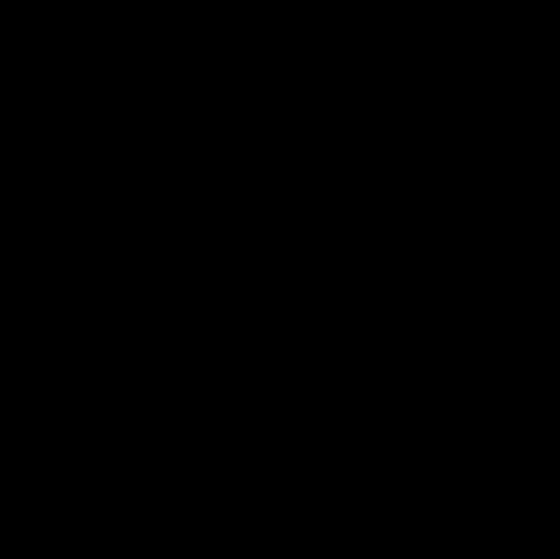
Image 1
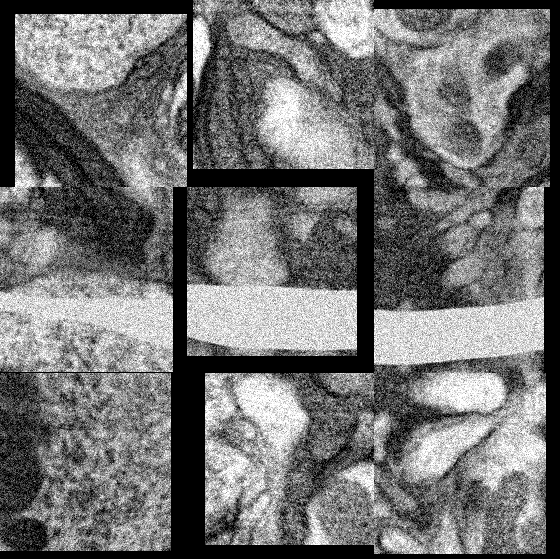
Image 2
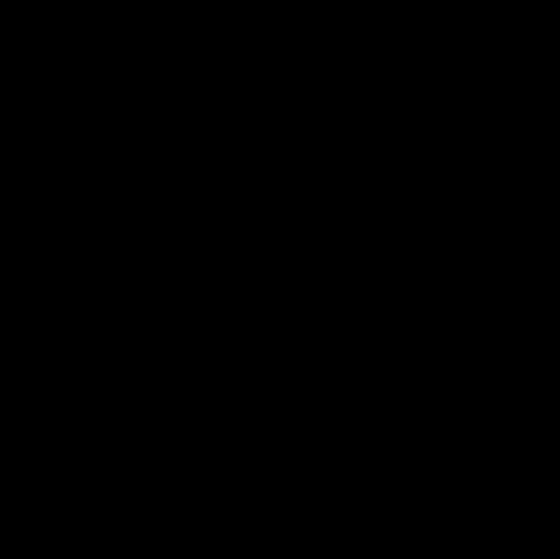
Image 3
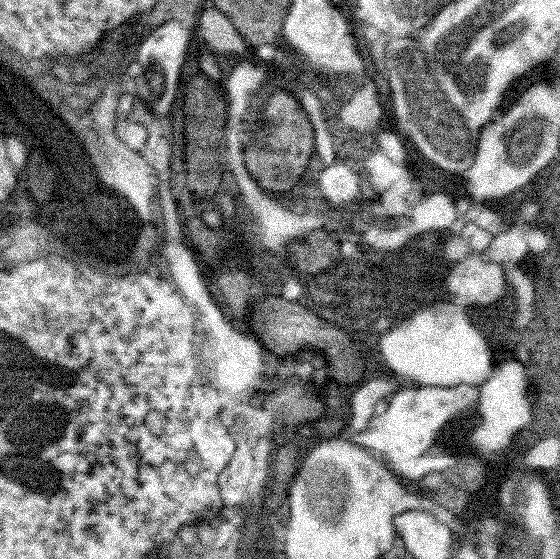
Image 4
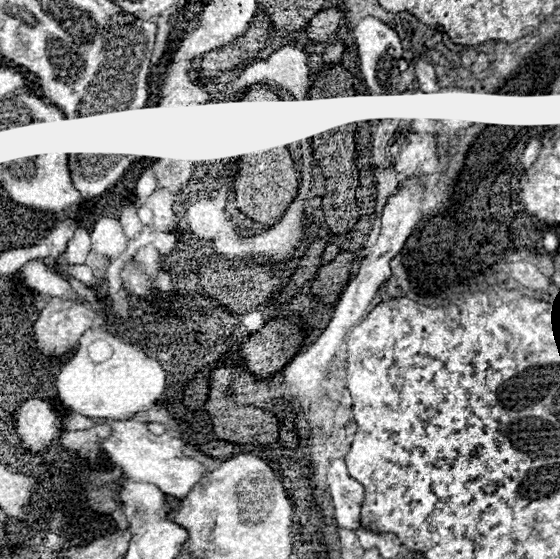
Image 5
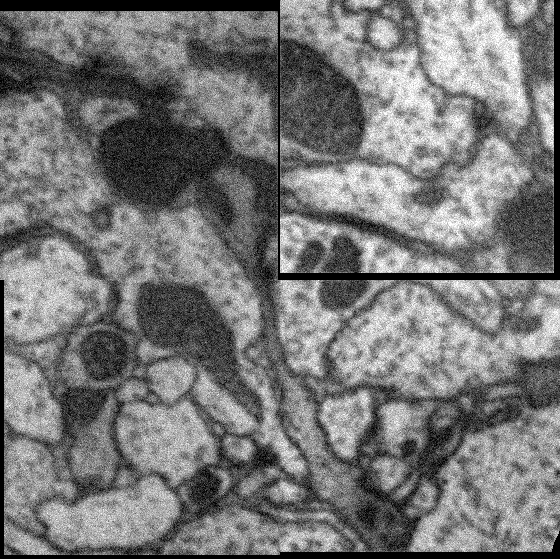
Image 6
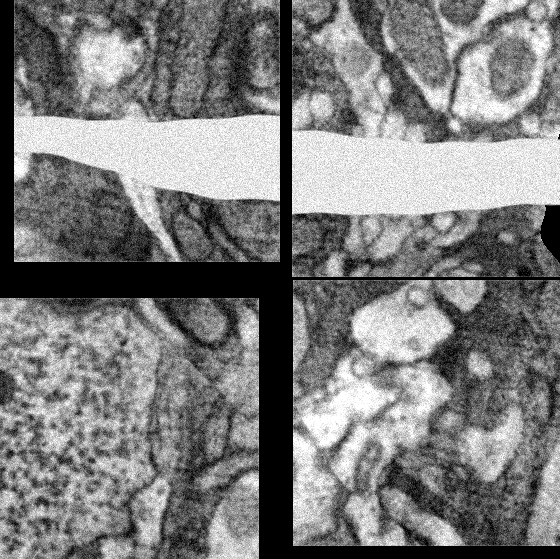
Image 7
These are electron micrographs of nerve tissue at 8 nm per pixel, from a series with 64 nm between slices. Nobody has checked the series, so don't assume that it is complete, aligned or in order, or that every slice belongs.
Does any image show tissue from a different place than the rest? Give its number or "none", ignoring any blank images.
6

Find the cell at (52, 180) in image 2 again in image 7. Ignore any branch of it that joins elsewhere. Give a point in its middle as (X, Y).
(20, 74)

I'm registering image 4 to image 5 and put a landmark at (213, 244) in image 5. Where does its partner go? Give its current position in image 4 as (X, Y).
(330, 207)

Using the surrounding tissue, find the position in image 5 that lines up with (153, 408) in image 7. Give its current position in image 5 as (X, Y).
(351, 402)

